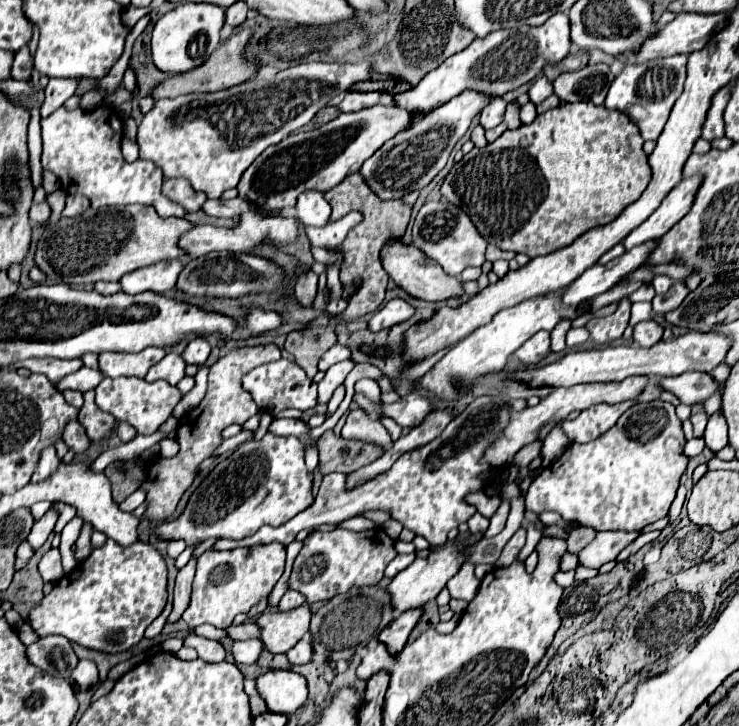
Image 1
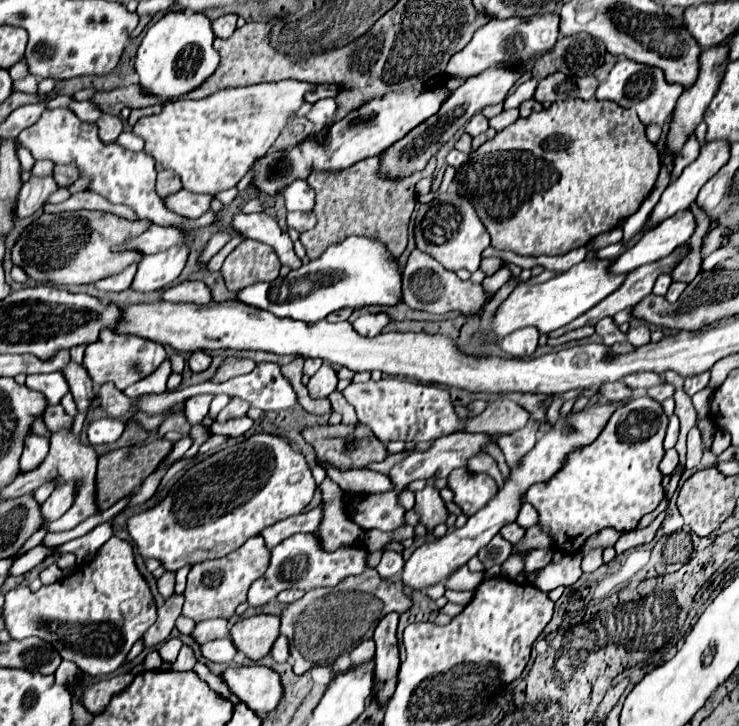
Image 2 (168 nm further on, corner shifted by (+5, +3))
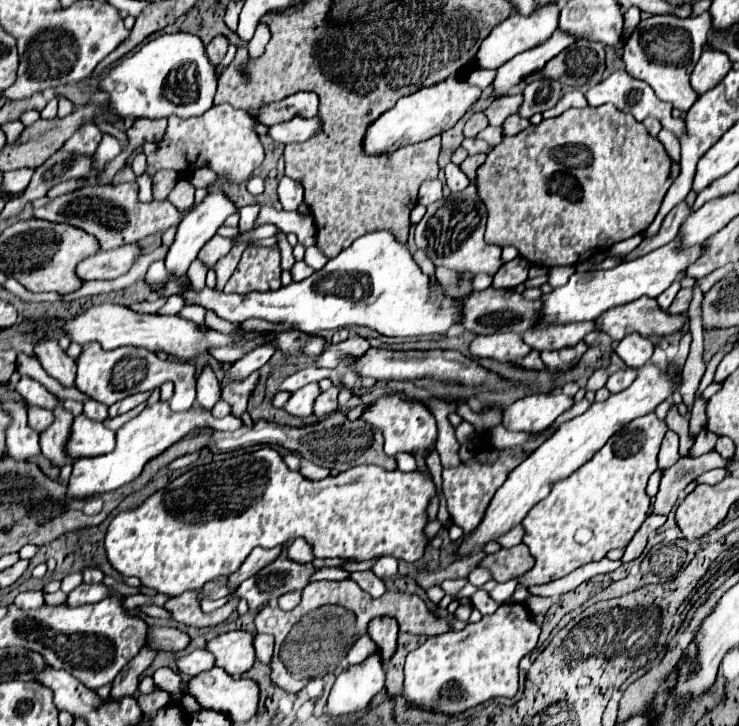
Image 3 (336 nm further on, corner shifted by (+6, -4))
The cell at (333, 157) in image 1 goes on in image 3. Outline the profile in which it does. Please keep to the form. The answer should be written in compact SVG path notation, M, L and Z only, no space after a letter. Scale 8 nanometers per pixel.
M452 75L450 79L444 79L442 83L422 87L420 91L402 97L390 111L380 115L366 133L364 149L368 153L392 153L404 145L426 141L434 135L440 135L442 131L452 129L458 119L480 99L480 89L470 85L466 79L460 79Z

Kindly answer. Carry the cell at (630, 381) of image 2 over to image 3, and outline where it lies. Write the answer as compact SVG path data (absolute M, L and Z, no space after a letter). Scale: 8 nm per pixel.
M618 369L618 371L614 371L614 373L608 377L606 389L608 389L610 393L624 391L626 387L632 385L634 379L636 379L636 371L634 371L634 369Z

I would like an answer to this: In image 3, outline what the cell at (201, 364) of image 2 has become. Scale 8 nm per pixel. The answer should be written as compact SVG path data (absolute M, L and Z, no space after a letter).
M204 367L204 371L198 377L198 385L196 385L196 401L202 405L202 409L210 411L218 399L220 399L220 381L216 379L216 375L212 373L210 367Z

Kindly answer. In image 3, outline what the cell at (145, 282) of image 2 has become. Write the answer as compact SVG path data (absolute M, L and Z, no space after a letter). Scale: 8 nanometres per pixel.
M214 187L208 191L208 195L204 197L202 203L194 205L192 211L182 219L180 227L178 227L178 233L176 233L176 239L174 239L174 245L170 247L168 255L166 255L166 269L170 275L184 275L190 267L190 263L196 259L198 251L206 245L206 241L210 241L216 231L222 227L222 223L232 215L236 213L236 205L226 197L226 193L220 189L220 187Z

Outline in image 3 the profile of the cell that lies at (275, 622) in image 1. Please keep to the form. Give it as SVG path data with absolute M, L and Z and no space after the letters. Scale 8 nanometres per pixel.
M230 631L210 639L204 647L214 655L214 665L222 667L228 675L238 677L250 671L254 663L254 645L252 633L248 631Z

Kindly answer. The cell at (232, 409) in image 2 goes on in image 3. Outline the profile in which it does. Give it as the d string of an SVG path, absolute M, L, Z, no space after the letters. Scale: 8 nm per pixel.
M254 371L250 373L244 381L228 381L224 391L222 391L222 399L232 407L232 415L242 415L246 411L248 399L252 395L252 391L256 389L260 379L260 373Z

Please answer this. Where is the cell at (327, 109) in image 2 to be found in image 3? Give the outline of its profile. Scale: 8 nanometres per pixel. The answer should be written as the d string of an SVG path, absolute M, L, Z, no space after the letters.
M296 117L292 121L284 121L284 123L278 123L278 125L272 125L268 127L268 135L278 141L278 143L300 143L300 141L306 141L310 139L312 135L316 135L320 131L320 121L318 117L312 117L312 119L302 119L302 117Z

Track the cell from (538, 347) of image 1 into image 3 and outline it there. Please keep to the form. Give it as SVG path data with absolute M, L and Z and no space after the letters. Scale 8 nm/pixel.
M494 333L494 335L478 335L470 343L472 357L488 357L496 361L512 361L522 359L530 353L530 347L522 341L518 333Z

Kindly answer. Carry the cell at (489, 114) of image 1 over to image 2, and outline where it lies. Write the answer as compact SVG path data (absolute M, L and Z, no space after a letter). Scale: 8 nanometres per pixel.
M475 114L475 116L469 120L465 132L469 132L471 136L477 136L477 134L485 132L487 128L489 128L489 120L487 120L483 114Z

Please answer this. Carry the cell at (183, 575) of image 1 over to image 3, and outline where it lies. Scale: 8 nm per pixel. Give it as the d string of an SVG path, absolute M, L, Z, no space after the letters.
M144 647L120 673L118 679L114 679L112 689L110 689L110 699L122 699L122 697L134 697L138 693L138 683L142 671L152 663L156 651Z

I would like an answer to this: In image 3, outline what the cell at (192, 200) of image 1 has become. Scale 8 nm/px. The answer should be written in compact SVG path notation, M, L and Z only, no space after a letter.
M160 169L160 171L154 173L154 177L152 177L152 193L154 193L156 201L164 201L168 197L168 193L176 185L176 177L178 177L178 173L170 171L170 169Z

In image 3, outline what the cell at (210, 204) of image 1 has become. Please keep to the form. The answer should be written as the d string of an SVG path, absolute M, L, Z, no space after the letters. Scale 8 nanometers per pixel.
M84 183L80 189L60 195L52 199L48 205L34 209L34 219L44 219L52 223L68 223L82 231L94 235L100 243L100 249L116 249L126 243L136 243L148 235L164 233L168 227L178 225L182 215L170 201L152 201L140 203L138 201L138 187L136 183Z

